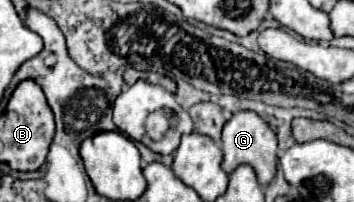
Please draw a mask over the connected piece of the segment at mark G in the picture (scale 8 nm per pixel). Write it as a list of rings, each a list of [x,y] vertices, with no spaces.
[[[237,111],[233,117],[223,125],[223,137],[221,137],[221,147],[223,147],[223,169],[231,173],[237,169],[237,165],[249,163],[261,185],[267,185],[277,171],[277,137],[271,131],[271,127],[255,113],[255,111]]]

